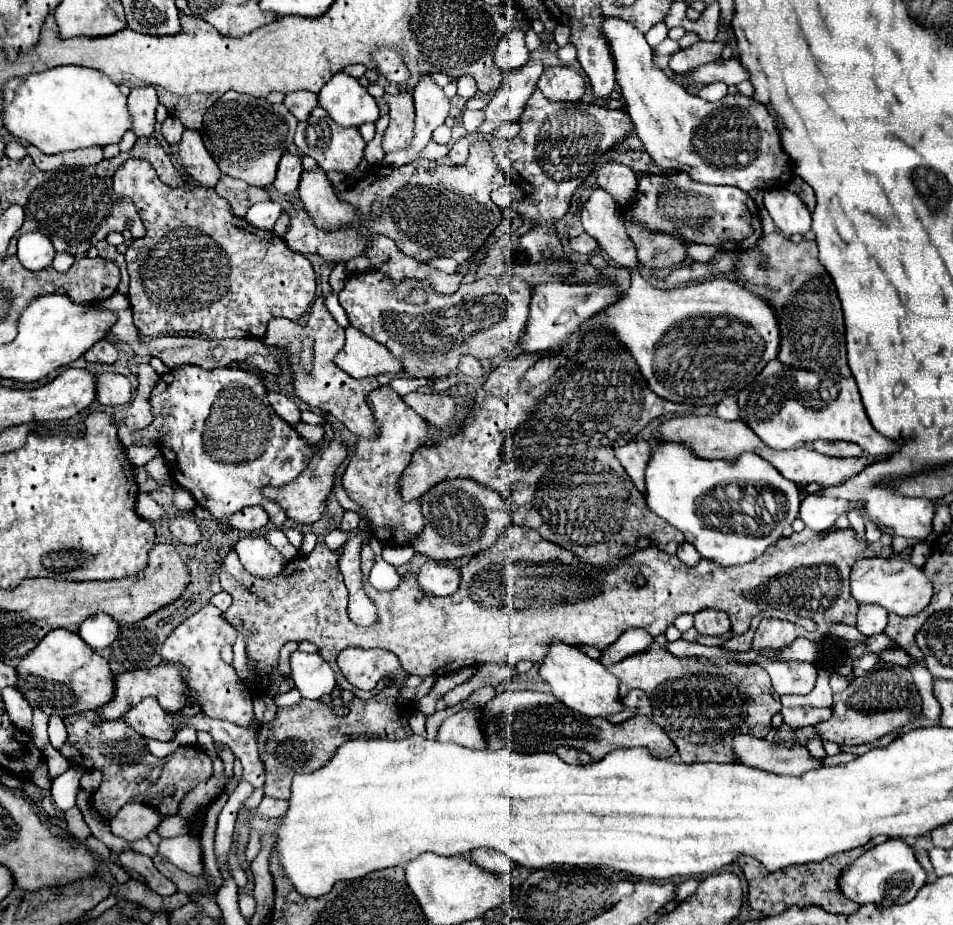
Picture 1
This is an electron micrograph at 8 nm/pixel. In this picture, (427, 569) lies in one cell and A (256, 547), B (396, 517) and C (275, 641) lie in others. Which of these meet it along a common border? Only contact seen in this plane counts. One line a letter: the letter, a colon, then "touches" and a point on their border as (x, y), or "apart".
A: apart
B: apart
C: touches (437, 595)

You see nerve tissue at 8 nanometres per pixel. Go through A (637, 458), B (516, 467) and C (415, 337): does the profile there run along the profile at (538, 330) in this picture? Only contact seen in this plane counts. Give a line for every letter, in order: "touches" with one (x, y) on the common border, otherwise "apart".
A: apart
B: touches (541, 351)
C: touches (527, 315)

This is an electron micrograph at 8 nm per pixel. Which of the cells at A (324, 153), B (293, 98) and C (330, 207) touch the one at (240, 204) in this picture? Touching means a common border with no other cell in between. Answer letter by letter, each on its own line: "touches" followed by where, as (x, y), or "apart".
A: apart
B: apart
C: apart

